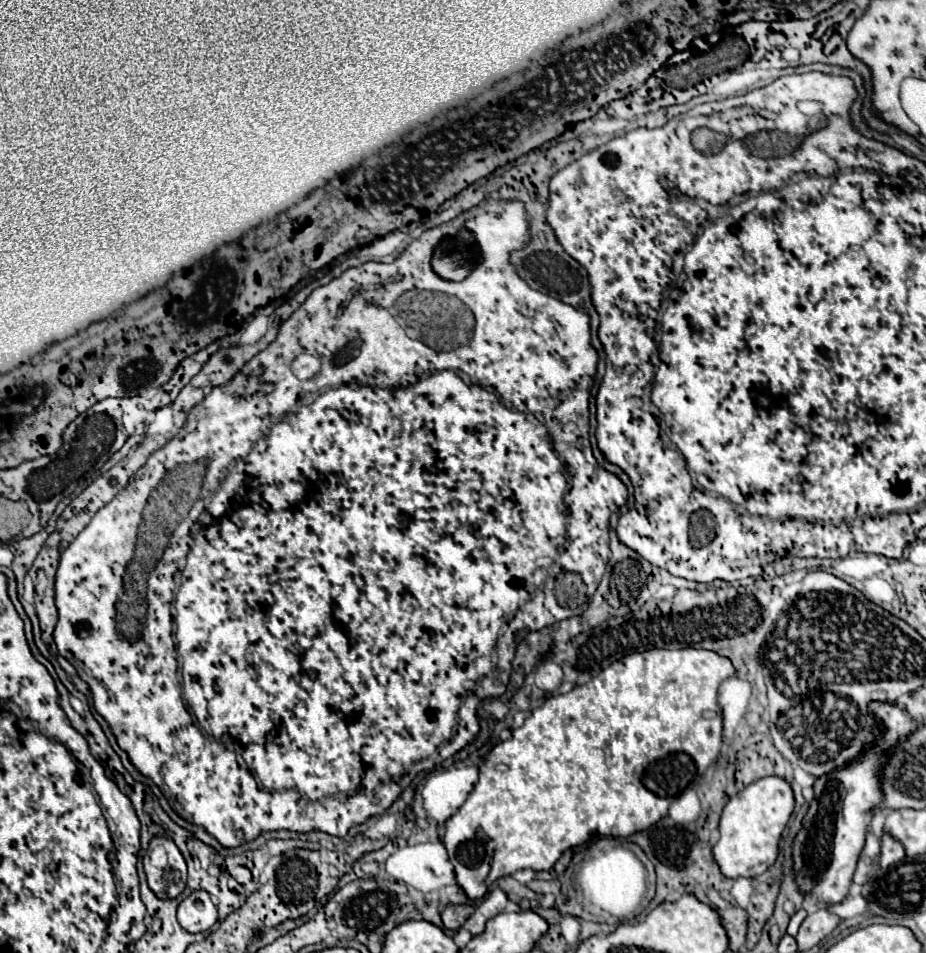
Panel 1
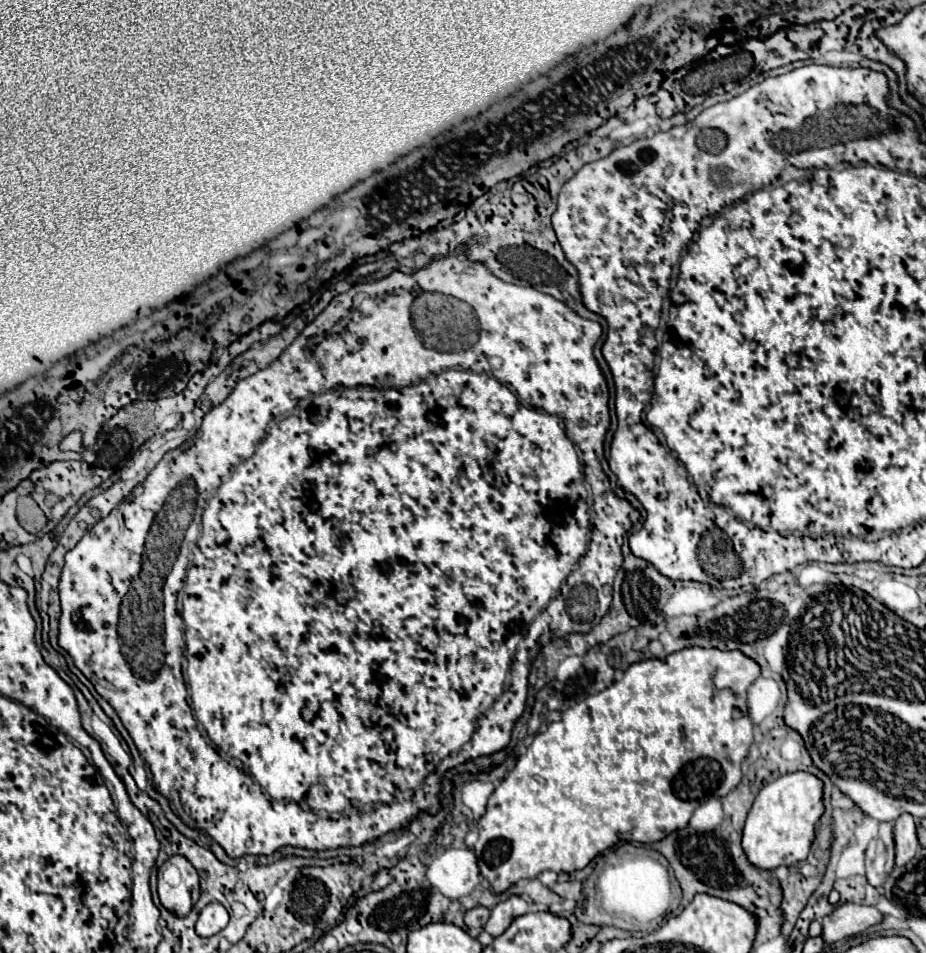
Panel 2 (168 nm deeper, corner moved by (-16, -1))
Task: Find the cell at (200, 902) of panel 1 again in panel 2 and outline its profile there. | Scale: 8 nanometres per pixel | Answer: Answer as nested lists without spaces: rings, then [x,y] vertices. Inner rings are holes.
[[[208,903],[196,921],[196,933],[200,937],[212,937],[228,925],[228,911],[222,903]]]

